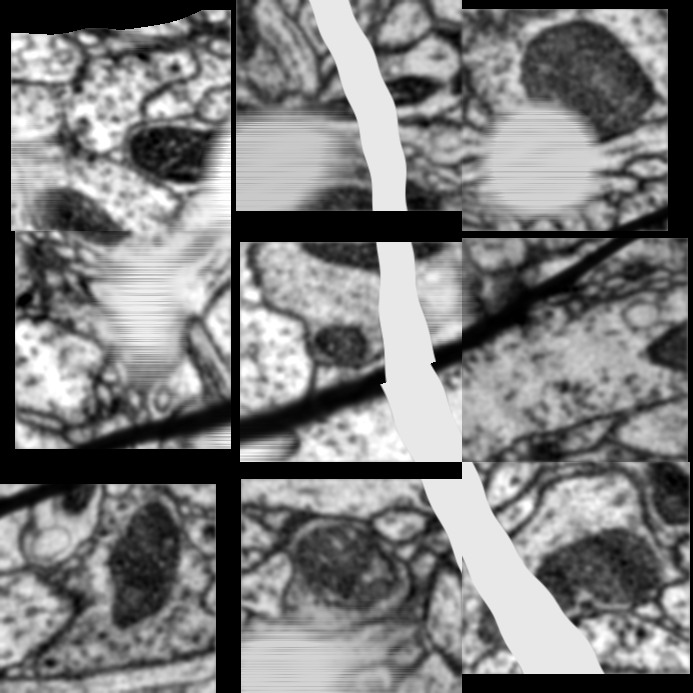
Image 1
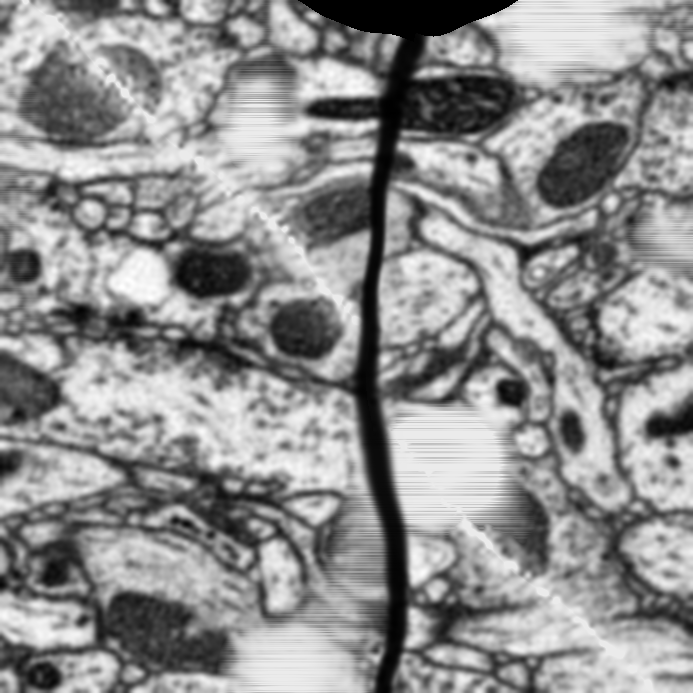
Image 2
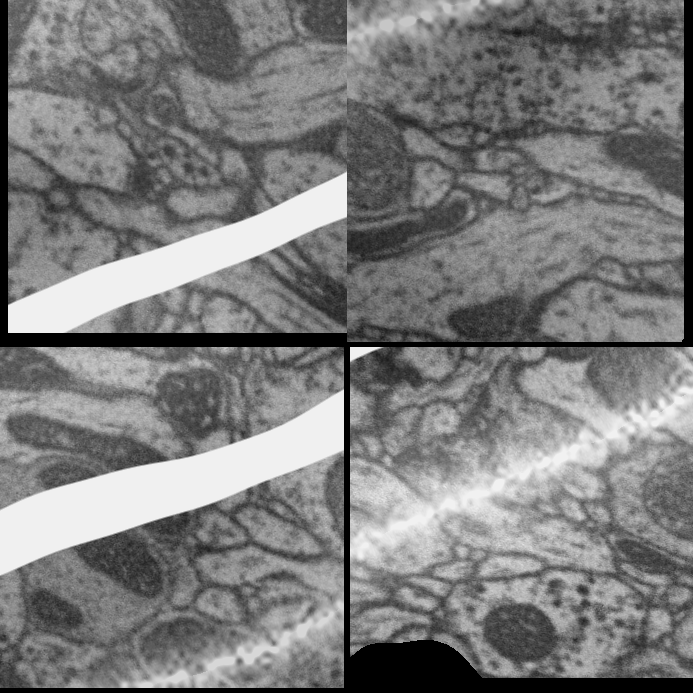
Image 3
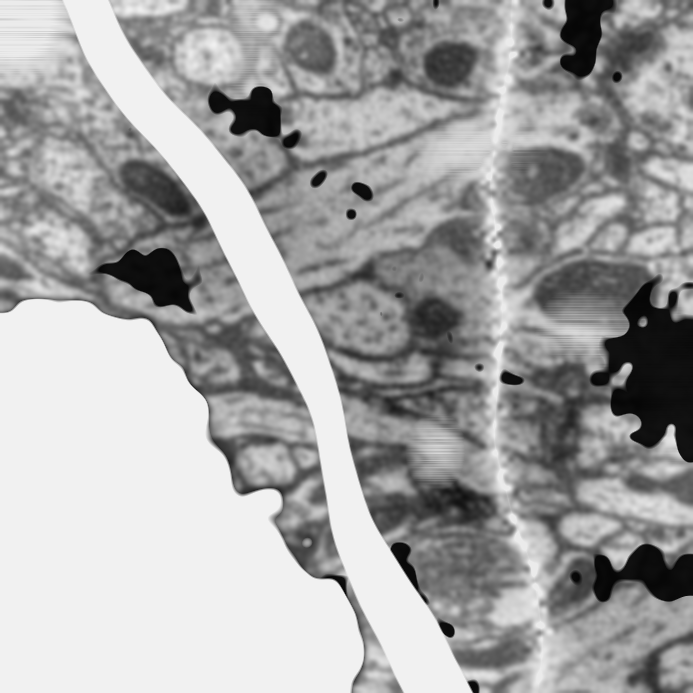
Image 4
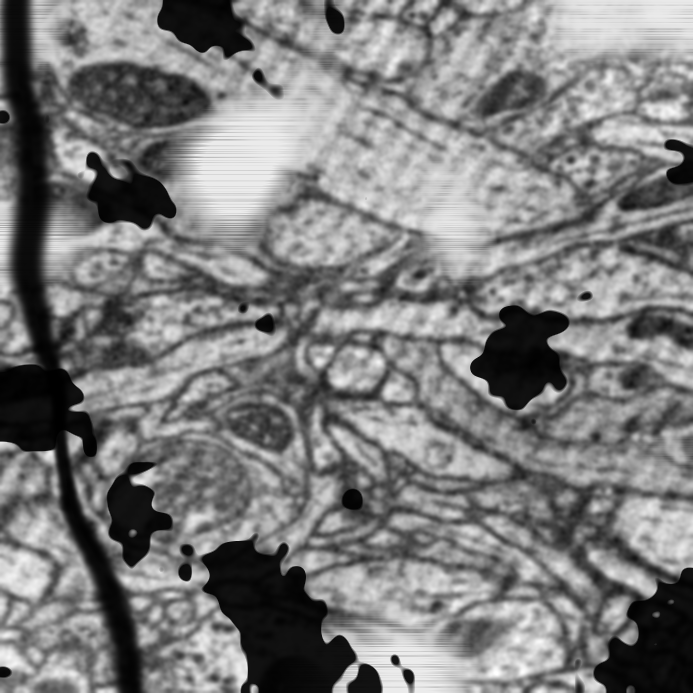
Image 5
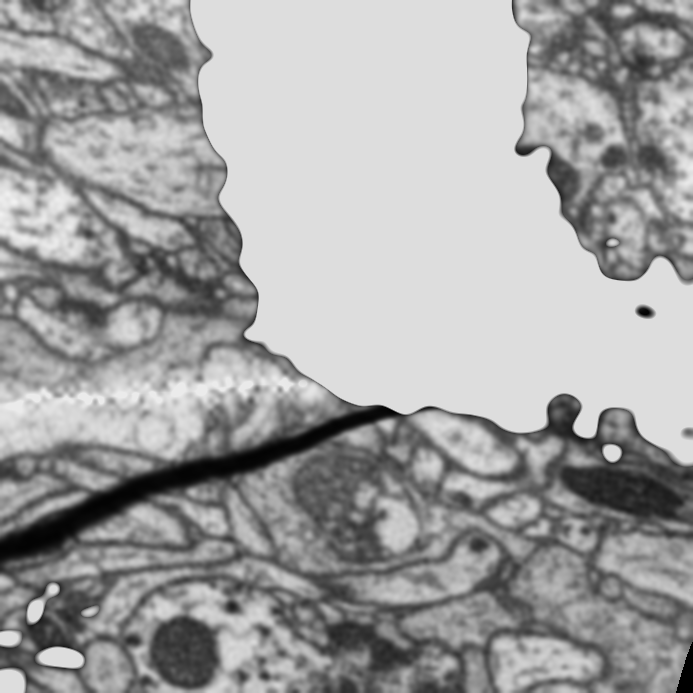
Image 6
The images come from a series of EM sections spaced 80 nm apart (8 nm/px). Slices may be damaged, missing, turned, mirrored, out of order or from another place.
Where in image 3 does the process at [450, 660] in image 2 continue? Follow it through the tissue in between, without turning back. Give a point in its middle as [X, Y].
[502, 566]

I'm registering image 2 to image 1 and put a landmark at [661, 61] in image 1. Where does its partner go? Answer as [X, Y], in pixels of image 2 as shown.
[8, 76]

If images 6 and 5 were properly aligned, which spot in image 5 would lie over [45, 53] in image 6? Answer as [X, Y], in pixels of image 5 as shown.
[632, 137]

